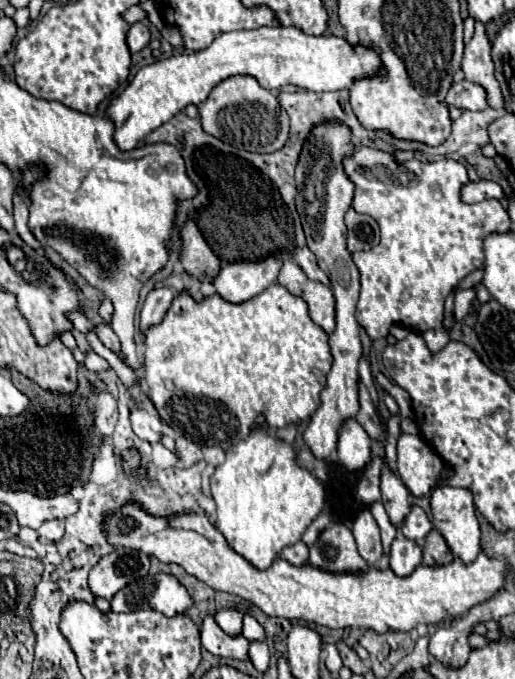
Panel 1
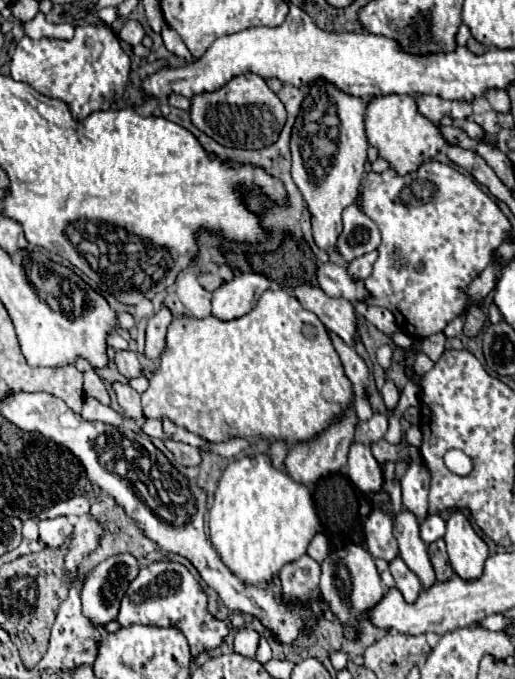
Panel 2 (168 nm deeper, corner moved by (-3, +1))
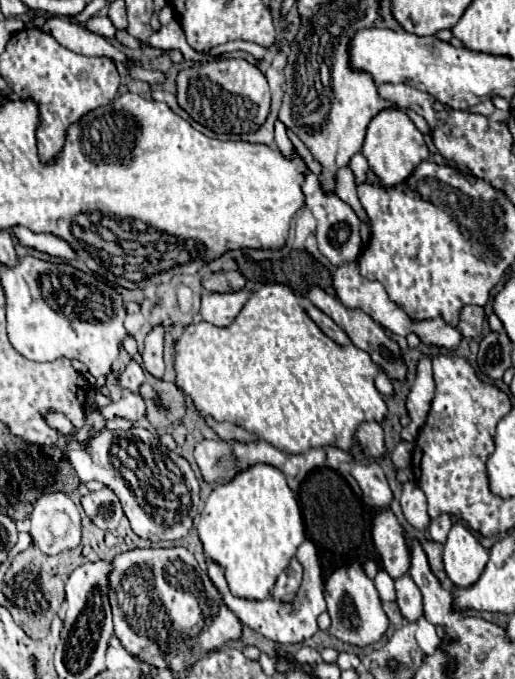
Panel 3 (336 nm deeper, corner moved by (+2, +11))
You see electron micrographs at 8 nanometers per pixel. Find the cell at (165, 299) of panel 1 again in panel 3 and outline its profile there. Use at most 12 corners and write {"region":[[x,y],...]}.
{"region":[[153,329],[145,337],[143,367],[163,377],[163,335]]}

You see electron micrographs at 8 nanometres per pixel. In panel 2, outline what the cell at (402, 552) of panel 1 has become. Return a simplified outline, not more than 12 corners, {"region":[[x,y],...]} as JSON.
{"region":[[400,555],[390,561],[396,587],[408,603],[414,603],[422,587],[418,575]]}

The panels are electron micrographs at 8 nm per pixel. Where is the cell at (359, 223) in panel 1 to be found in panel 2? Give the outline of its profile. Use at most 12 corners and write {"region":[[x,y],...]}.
{"region":[[356,205],[344,209],[338,251],[344,261],[380,245],[378,225]]}

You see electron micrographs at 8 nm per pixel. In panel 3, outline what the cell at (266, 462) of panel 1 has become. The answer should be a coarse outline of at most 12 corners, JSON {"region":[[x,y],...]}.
{"region":[[283,473],[217,485],[197,533],[235,597],[267,599],[305,541]]}

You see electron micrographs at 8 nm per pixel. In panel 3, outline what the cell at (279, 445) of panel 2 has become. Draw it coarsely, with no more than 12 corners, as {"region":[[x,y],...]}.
{"region":[[203,417],[225,441],[253,441],[255,435],[239,425],[219,423]]}

